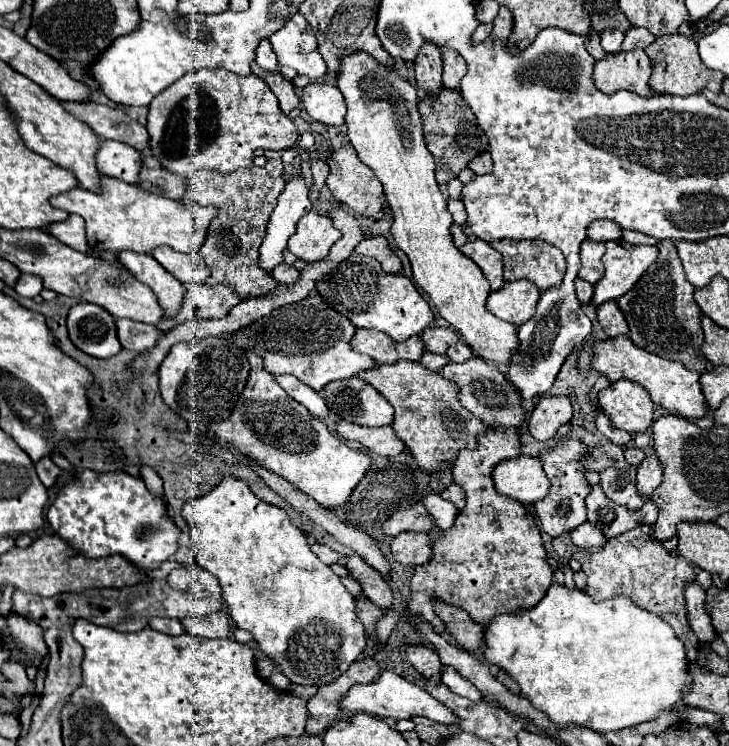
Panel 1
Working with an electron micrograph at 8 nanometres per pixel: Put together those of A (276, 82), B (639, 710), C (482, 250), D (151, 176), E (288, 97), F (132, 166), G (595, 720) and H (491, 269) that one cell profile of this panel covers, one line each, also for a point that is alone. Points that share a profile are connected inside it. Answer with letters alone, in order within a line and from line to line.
A E
B G
C H
D
F

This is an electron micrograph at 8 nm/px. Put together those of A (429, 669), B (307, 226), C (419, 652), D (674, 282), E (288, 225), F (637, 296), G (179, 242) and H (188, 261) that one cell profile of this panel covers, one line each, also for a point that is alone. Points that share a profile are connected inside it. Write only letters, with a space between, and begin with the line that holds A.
A C
B
D F
E
G
H

